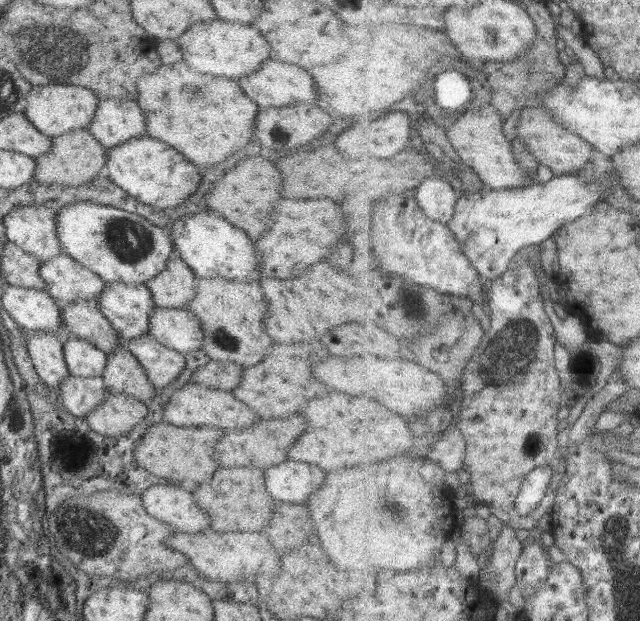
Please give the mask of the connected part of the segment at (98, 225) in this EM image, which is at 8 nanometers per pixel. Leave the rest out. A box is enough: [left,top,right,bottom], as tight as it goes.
[55,199,174,284]

